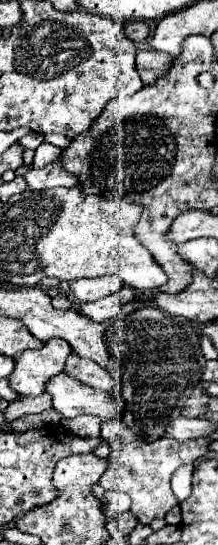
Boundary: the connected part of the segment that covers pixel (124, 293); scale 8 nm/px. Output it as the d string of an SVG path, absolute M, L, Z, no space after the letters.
M123 285L121 291L105 297L105 299L97 299L97 301L91 301L91 303L81 303L81 305L77 307L77 311L79 311L81 315L89 317L91 321L101 323L101 321L107 321L107 319L115 317L115 315L121 311L121 307L123 307L125 303L129 303L131 299L133 299L133 287Z

